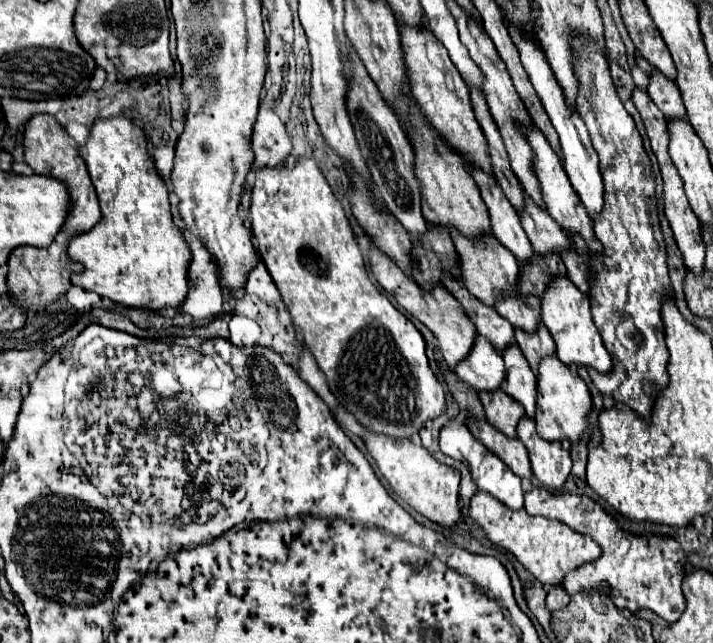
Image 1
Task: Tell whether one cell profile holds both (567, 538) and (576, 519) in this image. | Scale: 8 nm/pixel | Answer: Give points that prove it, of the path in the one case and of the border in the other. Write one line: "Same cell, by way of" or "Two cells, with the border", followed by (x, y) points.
Two cells, with the border (547, 517), (552, 520), (561, 521), (561, 523), (566, 523), (573, 531), (591, 536), (596, 542)

